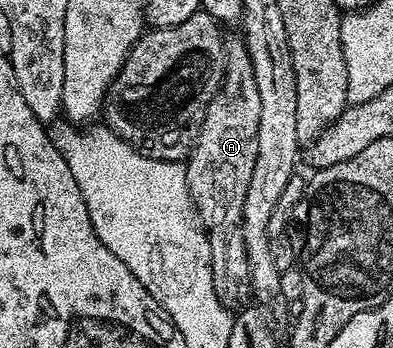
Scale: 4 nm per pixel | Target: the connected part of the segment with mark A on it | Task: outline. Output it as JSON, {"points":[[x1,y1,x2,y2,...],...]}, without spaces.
{"points":[[225,38,224,53,224,79,220,91,205,109,200,132,197,134,191,154,186,159,186,181,192,194,192,206,196,208,196,214,208,236,214,293,224,307,240,309,253,298,246,241,242,241,242,203,246,201,246,189,250,189,250,173,254,173,254,157,258,157,258,116,262,114,262,100,258,98,258,81,254,81,254,65,250,61,250,53,243,38]]}

